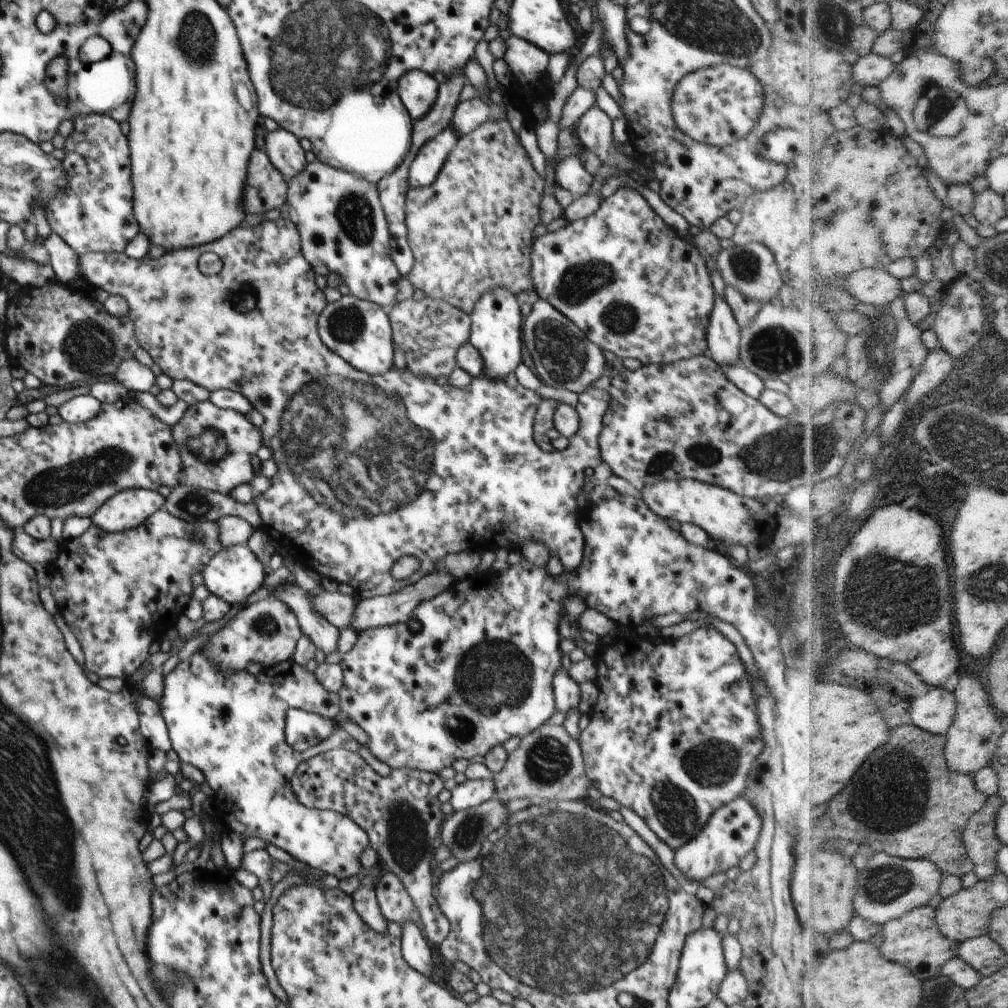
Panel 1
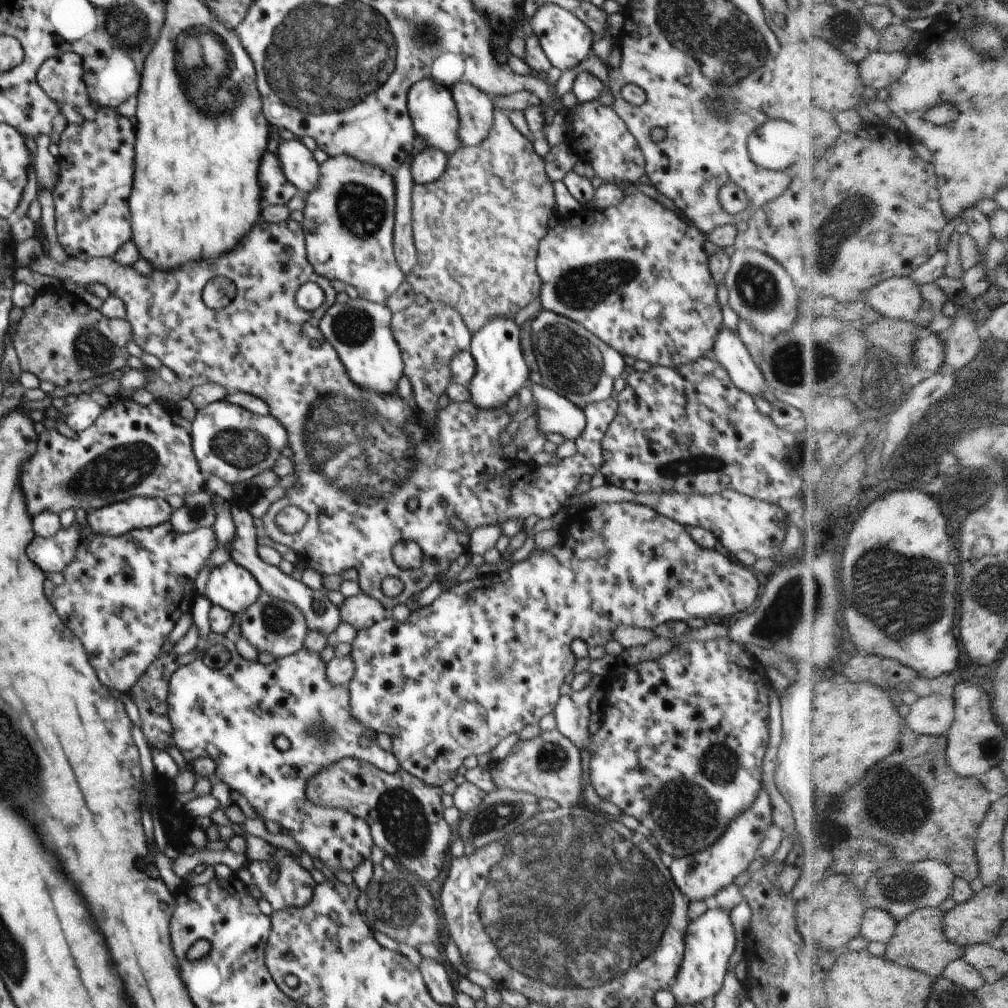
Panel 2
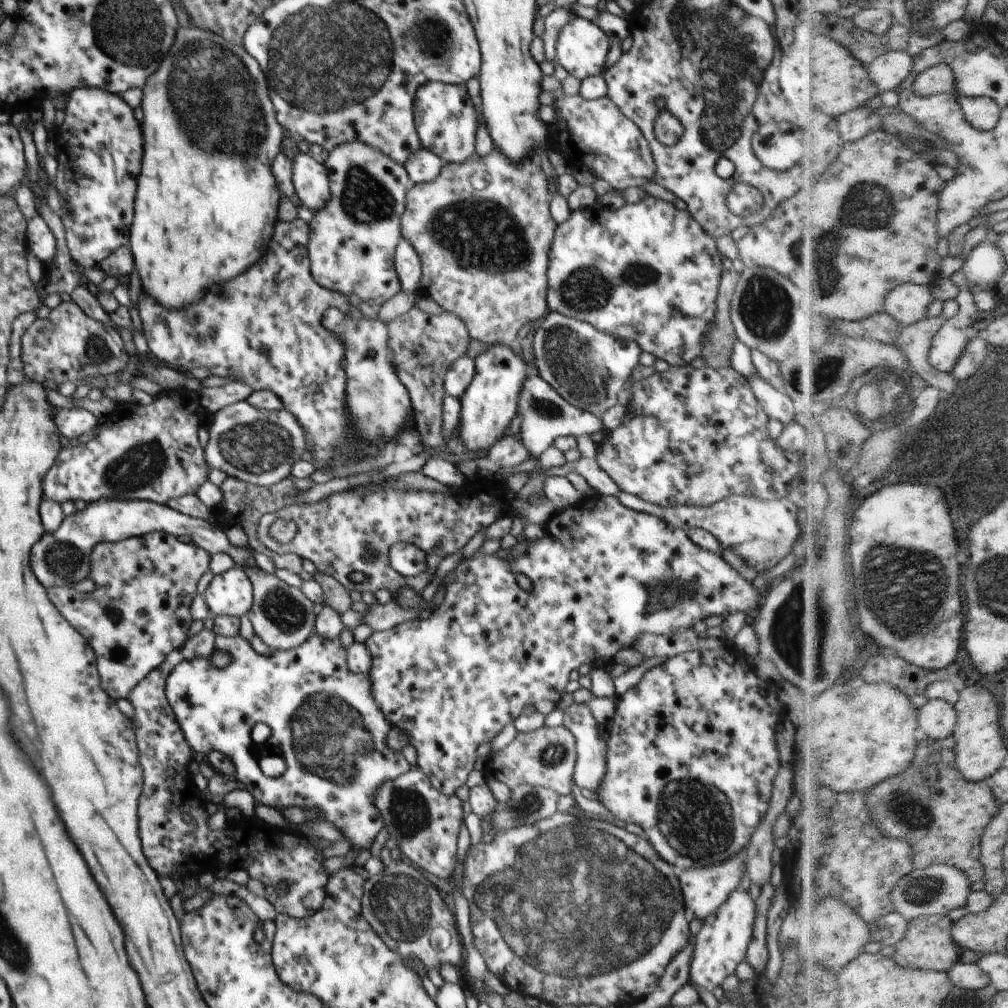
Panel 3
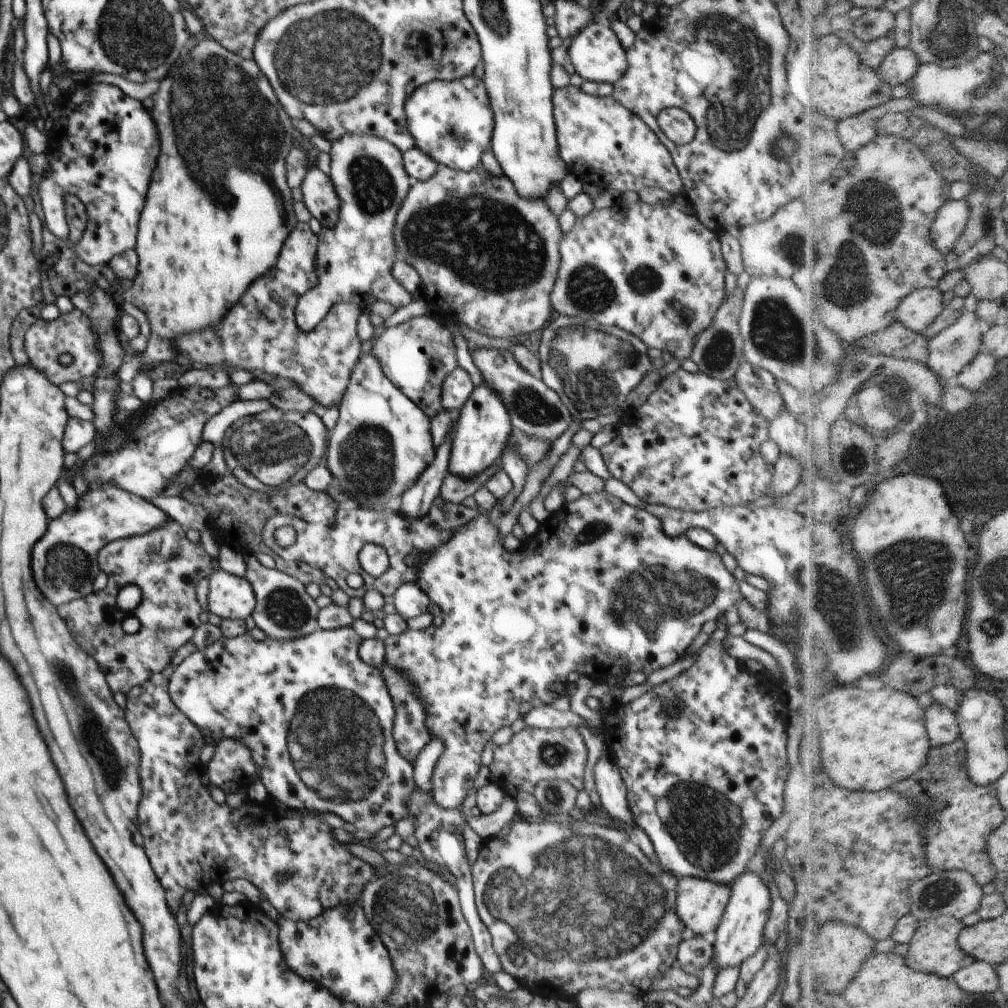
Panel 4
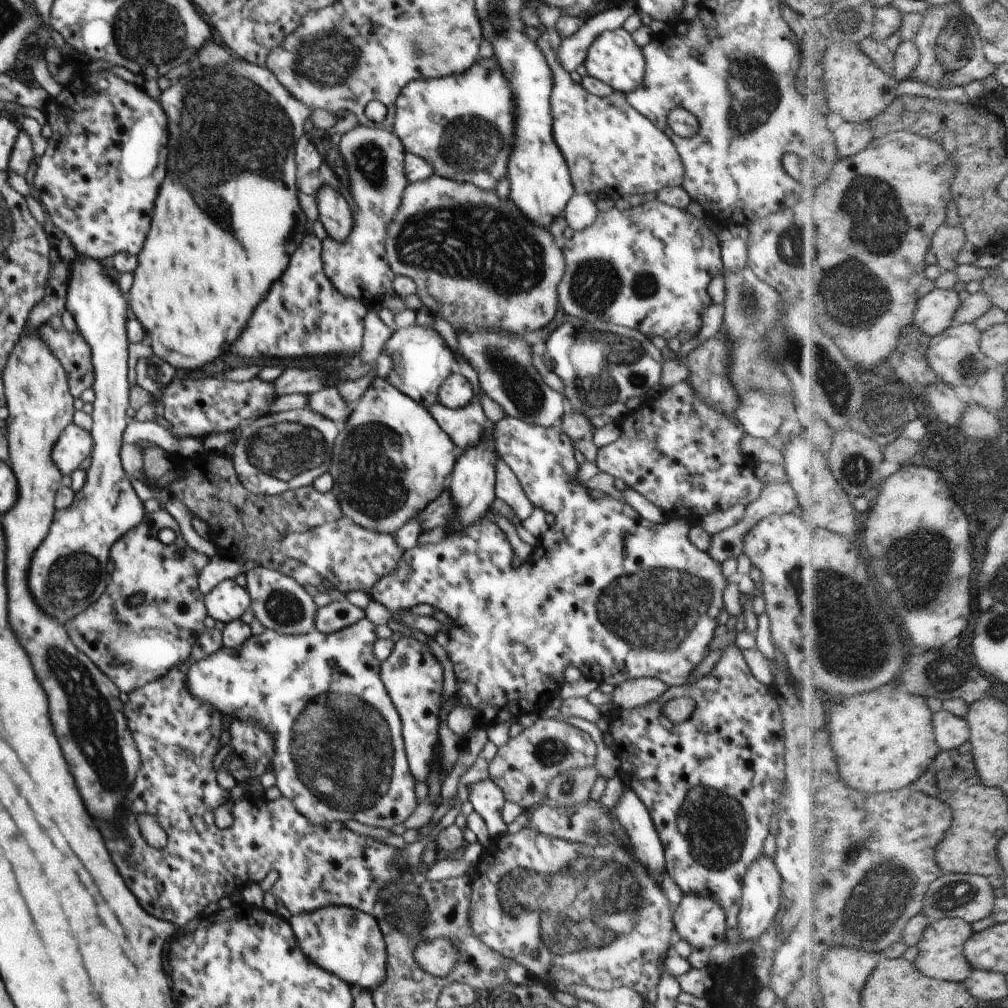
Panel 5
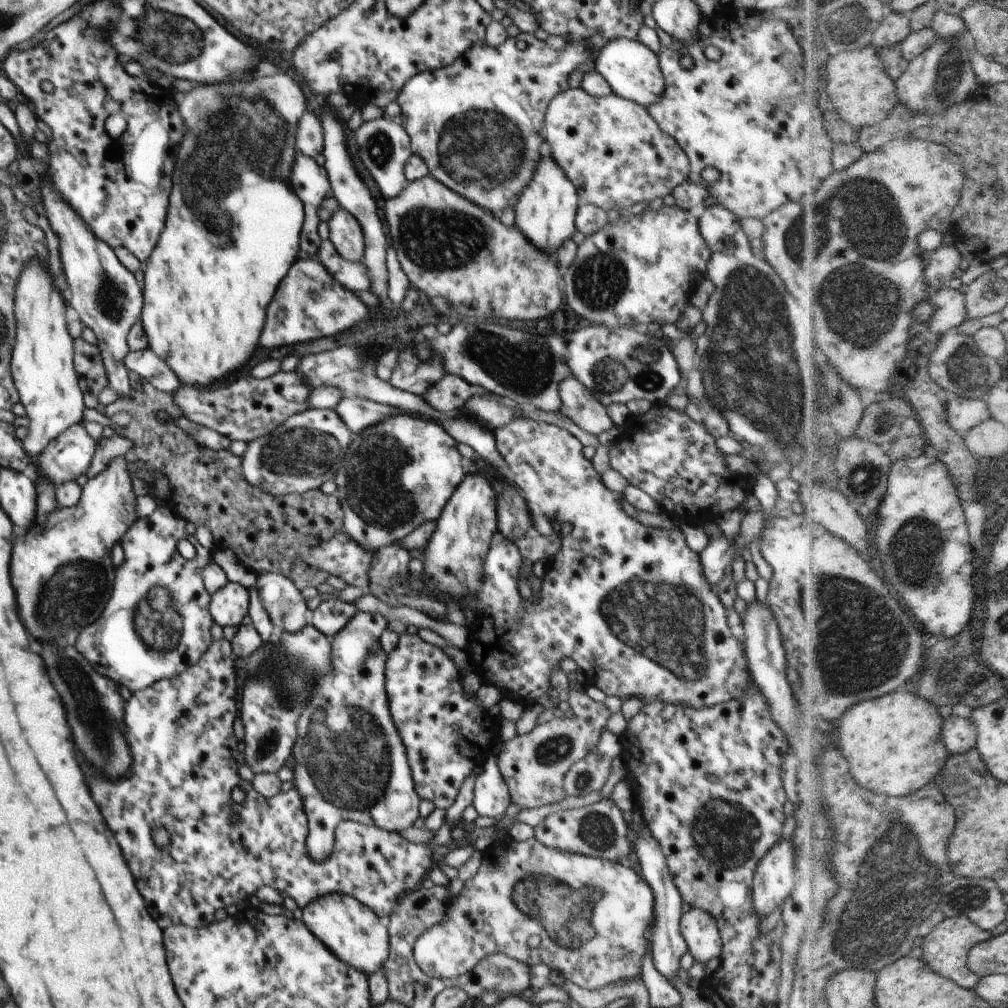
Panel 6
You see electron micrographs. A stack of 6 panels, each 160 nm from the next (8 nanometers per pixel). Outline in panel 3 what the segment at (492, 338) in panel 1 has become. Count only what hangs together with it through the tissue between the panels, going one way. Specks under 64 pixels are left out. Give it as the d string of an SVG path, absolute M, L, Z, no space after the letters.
M500 343L487 346L484 354L475 359L475 373L466 392L459 398L461 404L459 438L462 452L489 450L493 444L508 434L510 421L517 413L517 398L527 366L522 356Z

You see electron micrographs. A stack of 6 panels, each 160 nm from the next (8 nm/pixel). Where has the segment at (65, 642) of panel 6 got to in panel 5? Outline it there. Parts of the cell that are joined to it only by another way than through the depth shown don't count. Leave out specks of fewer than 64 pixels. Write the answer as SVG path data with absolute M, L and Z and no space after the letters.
M80 255L71 262L71 275L68 283L66 309L78 326L78 332L91 346L93 362L95 402L93 427L90 430L93 438L92 463L87 469L84 486L75 492L74 500L68 508L55 512L48 536L36 548L30 570L28 570L28 588L36 598L38 606L60 624L72 620L72 616L82 614L91 604L94 604L105 591L112 572L112 564L108 564L111 546L124 536L131 528L138 526L147 515L143 501L136 495L121 461L121 446L124 443L124 429L129 423L126 410L129 407L130 382L127 377L127 362L129 359L129 342L127 339L127 316L129 315L129 300L105 269L109 261L100 262L86 255Z

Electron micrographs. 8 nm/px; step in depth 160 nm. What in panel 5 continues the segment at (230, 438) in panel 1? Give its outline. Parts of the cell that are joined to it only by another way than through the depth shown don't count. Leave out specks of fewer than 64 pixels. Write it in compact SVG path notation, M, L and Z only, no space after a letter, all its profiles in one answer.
M308 407L302 410L268 413L261 419L240 423L239 427L240 438L231 457L236 474L248 491L270 497L276 497L284 491L295 491L300 487L310 486L319 476L328 473L334 443L341 431L340 425Z

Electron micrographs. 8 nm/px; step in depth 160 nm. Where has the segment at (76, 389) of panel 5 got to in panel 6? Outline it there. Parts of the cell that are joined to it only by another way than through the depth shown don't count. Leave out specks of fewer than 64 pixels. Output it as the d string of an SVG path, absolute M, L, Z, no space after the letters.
M74 339L74 366L86 408L98 406L98 394L109 386L101 352L84 339Z

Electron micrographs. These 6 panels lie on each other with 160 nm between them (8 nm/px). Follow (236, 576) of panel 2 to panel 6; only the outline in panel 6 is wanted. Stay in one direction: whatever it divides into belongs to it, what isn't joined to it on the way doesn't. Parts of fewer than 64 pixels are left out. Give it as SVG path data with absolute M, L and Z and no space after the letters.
M228 581L213 595L209 604L209 611L213 622L222 626L240 626L244 616L249 614L249 590Z

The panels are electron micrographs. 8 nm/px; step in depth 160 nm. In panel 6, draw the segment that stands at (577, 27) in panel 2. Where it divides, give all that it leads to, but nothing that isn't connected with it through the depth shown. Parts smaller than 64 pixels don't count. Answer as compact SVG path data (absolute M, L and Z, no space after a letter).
M628 39L610 41L600 49L600 54L591 67L608 81L614 94L646 108L659 103L664 94L665 80L657 54L640 41Z

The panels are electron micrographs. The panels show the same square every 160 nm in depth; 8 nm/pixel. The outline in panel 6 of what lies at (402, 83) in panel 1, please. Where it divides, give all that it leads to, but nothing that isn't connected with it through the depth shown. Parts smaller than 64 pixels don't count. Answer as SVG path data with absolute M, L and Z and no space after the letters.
M519 33L515 37L509 37L505 42L498 46L490 46L484 40L475 42L468 50L458 58L452 66L440 67L436 70L426 70L420 74L414 75L402 87L402 90L397 96L397 103L401 108L401 117L399 121L406 129L408 136L411 138L411 151L414 155L420 156L428 167L429 174L436 180L440 180L442 184L448 188L458 192L460 196L468 198L470 202L478 204L480 208L484 208L490 214L498 214L504 208L515 208L518 197L522 191L528 186L533 174L536 172L538 163L543 158L545 152L545 137L543 135L543 123L547 106L550 104L551 98L556 94L568 88L567 80L569 74L574 70L580 70L582 66L589 65L592 62L592 57L589 55L589 49L585 43L567 43L564 50L553 49L547 42L535 37L532 33Z

